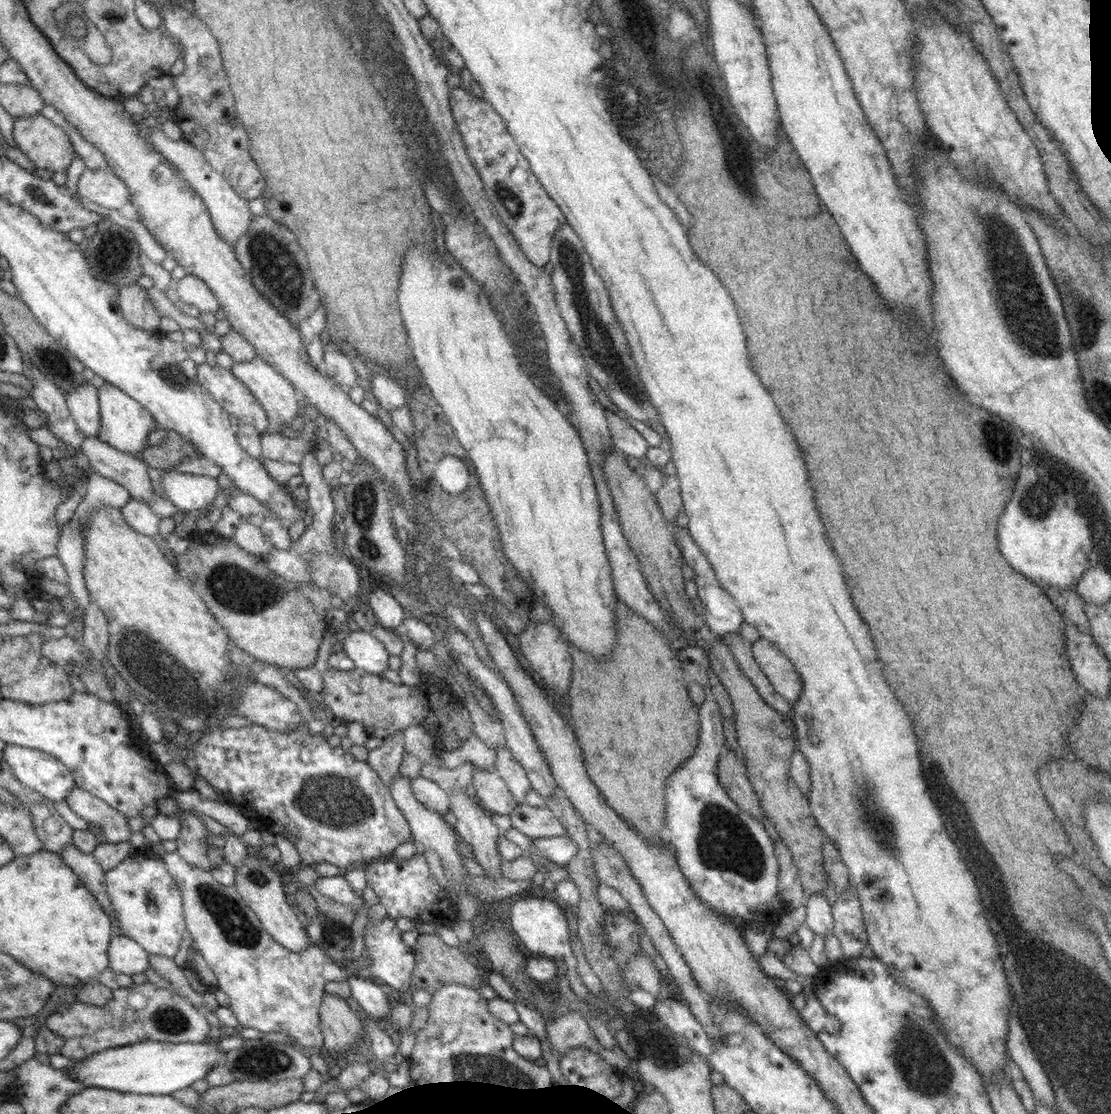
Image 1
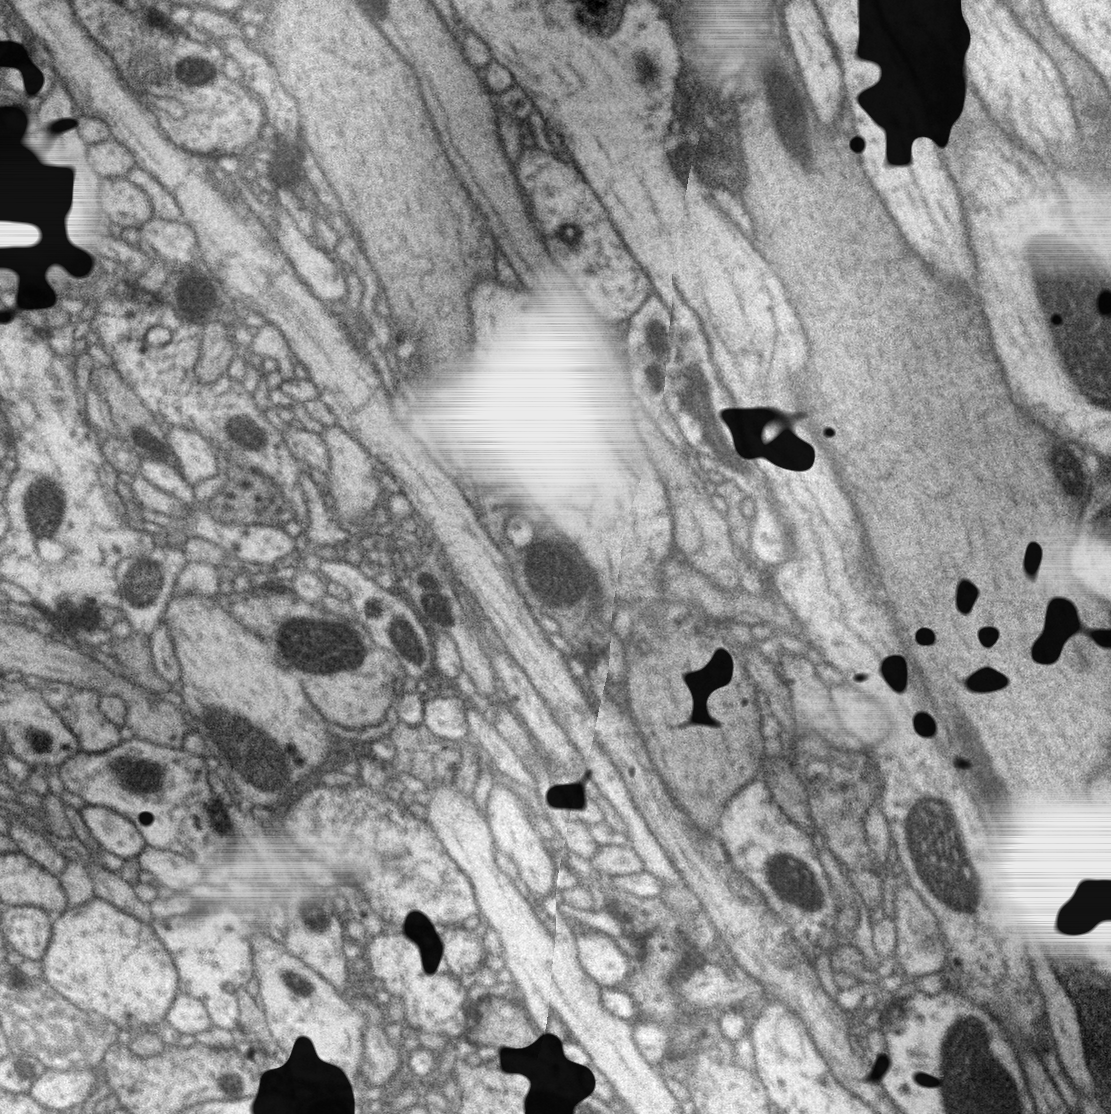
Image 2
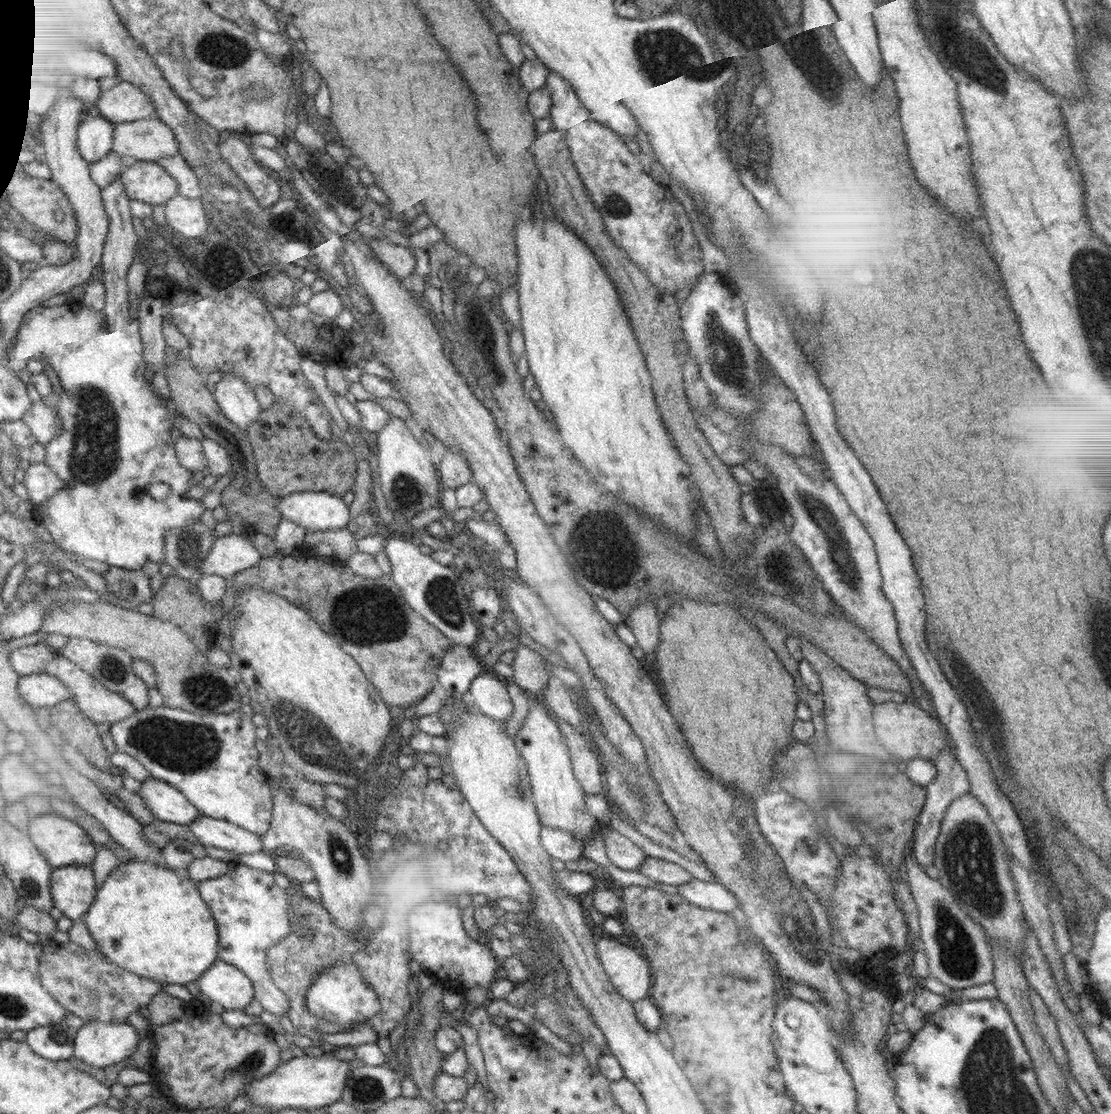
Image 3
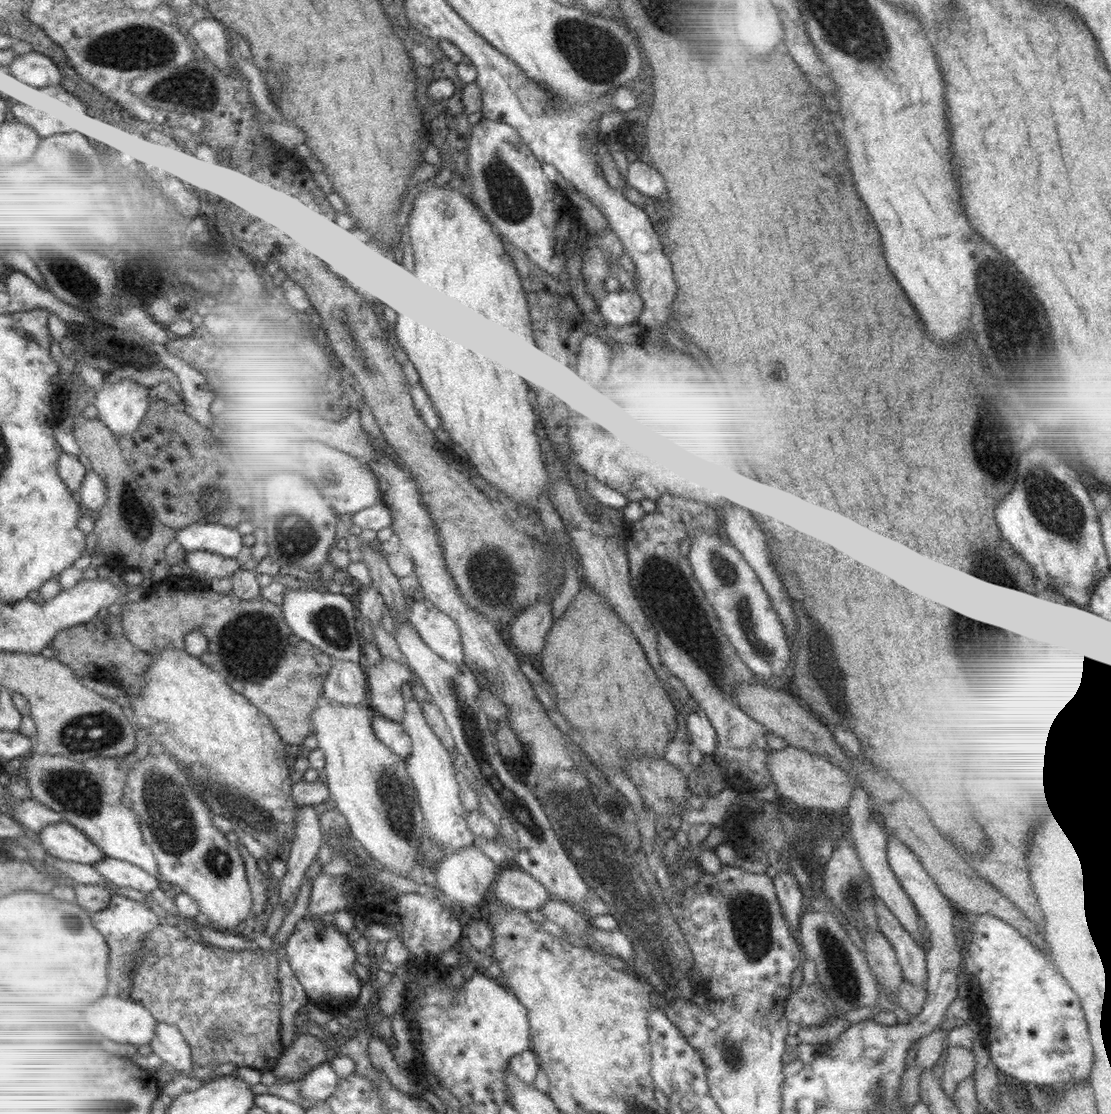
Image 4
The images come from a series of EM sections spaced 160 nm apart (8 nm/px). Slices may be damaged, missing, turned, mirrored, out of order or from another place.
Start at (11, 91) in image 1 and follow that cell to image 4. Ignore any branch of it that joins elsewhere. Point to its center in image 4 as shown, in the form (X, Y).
(70, 159)

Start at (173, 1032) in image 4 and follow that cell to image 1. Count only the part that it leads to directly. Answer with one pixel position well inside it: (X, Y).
(148, 906)

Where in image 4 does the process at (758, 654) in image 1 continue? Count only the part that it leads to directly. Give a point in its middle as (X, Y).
(807, 781)

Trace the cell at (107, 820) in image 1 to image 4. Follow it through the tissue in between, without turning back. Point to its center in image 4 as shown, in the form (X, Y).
(115, 872)

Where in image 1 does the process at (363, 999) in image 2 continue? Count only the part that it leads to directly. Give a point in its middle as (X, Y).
(340, 1029)

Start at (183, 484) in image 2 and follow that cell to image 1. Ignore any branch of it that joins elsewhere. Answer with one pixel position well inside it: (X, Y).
(83, 403)

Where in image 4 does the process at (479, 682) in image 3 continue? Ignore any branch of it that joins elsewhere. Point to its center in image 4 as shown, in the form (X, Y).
(391, 734)

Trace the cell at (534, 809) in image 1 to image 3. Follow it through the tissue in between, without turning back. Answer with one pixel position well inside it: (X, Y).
(667, 873)

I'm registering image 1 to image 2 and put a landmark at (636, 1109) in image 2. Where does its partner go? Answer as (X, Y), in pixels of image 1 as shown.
(575, 1073)

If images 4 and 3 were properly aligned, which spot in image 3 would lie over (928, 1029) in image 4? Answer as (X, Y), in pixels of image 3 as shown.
(1039, 1005)

